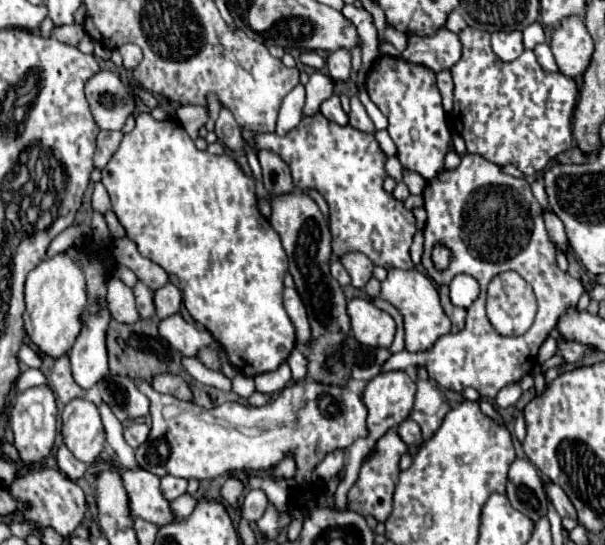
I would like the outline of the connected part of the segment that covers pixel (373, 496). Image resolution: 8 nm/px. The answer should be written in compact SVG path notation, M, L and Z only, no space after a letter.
M395 431L385 433L373 447L373 457L365 459L359 471L359 479L347 493L347 511L353 509L355 513L361 513L363 517L375 517L379 523L385 523L391 513L393 503L393 491L399 481L399 459L407 453L407 445L397 437Z

